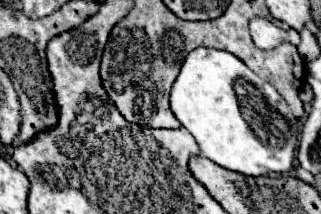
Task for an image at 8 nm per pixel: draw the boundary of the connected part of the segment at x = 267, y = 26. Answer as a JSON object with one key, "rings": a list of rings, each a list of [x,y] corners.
{"rings":[[[254,18],[250,22],[250,36],[252,36],[252,40],[258,48],[266,50],[278,46],[284,40],[288,40],[296,46],[300,44],[300,32],[298,30],[292,30],[292,28],[290,30],[280,30],[270,20],[264,20],[264,18]]]}

